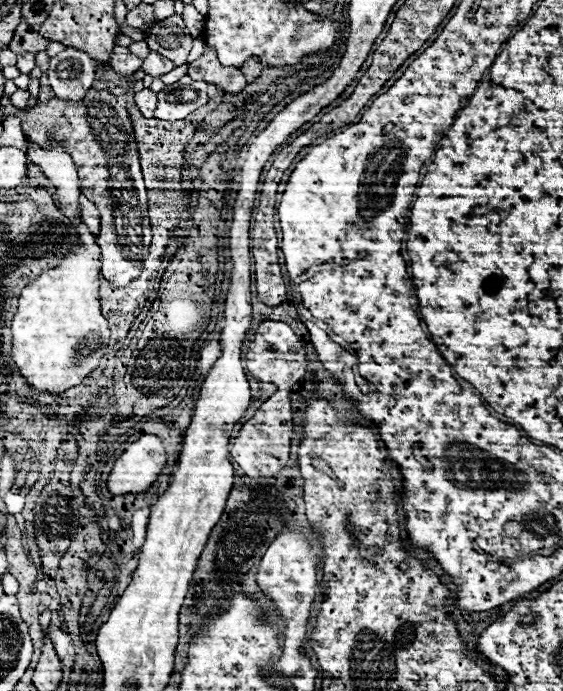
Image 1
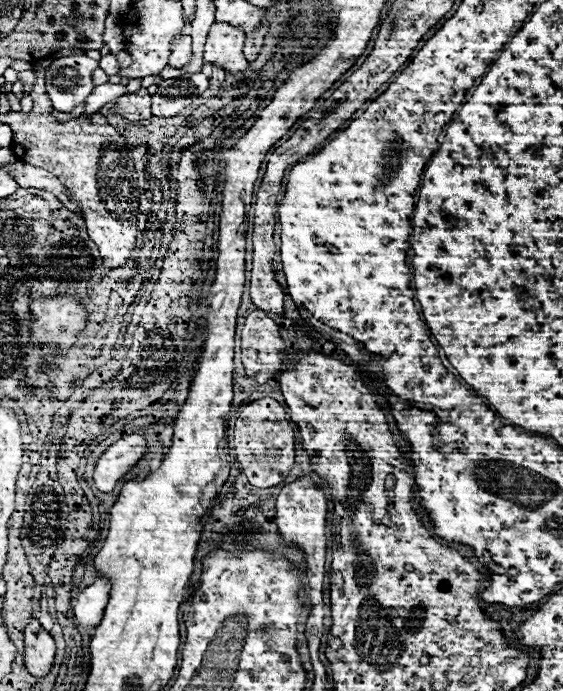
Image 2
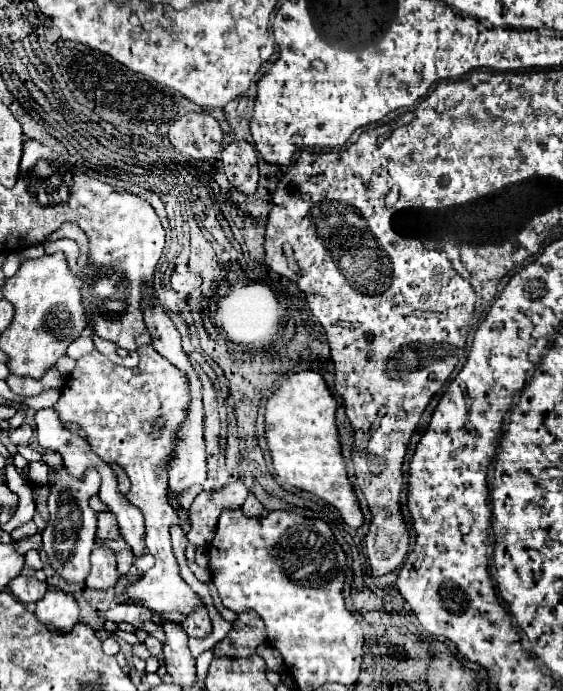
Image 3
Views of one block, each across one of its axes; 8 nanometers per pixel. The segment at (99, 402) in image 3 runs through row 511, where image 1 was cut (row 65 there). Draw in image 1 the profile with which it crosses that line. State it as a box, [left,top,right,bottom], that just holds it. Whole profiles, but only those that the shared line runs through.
[142,50,174,78]

